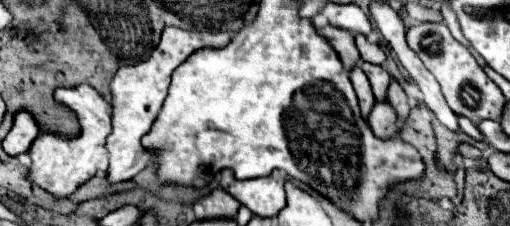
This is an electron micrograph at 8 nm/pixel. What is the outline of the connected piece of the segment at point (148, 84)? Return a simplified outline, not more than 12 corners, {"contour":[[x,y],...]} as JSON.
{"contour":[[163,28],[147,60],[111,80],[109,182],[151,160],[141,138],[191,52],[229,42],[225,30]]}

